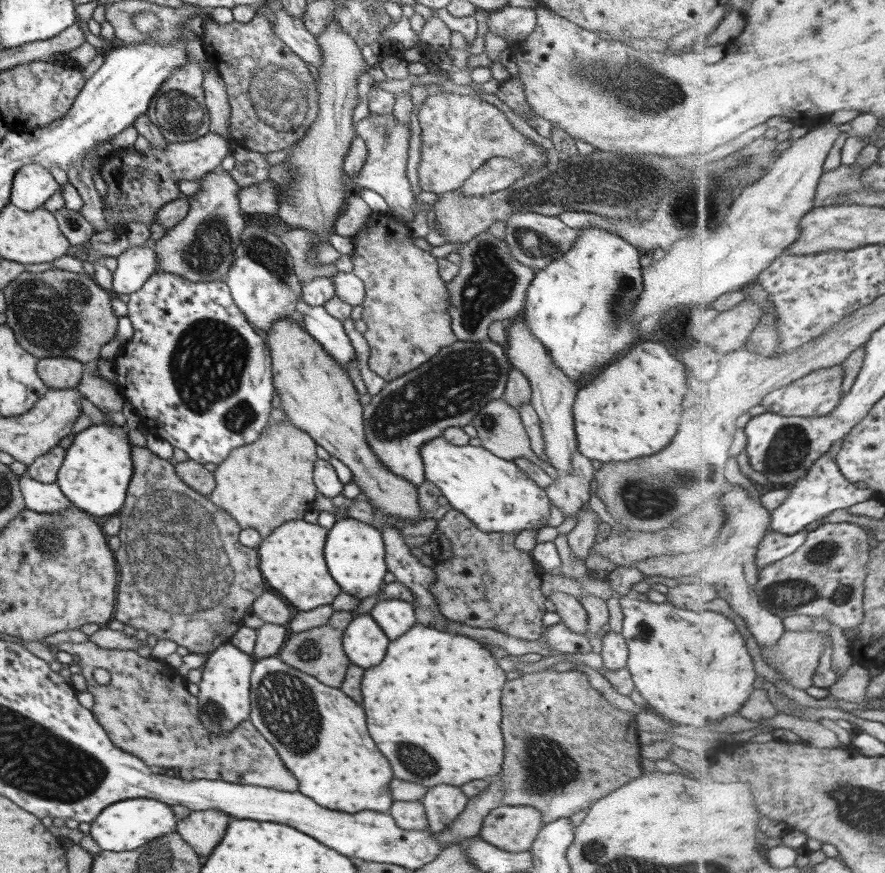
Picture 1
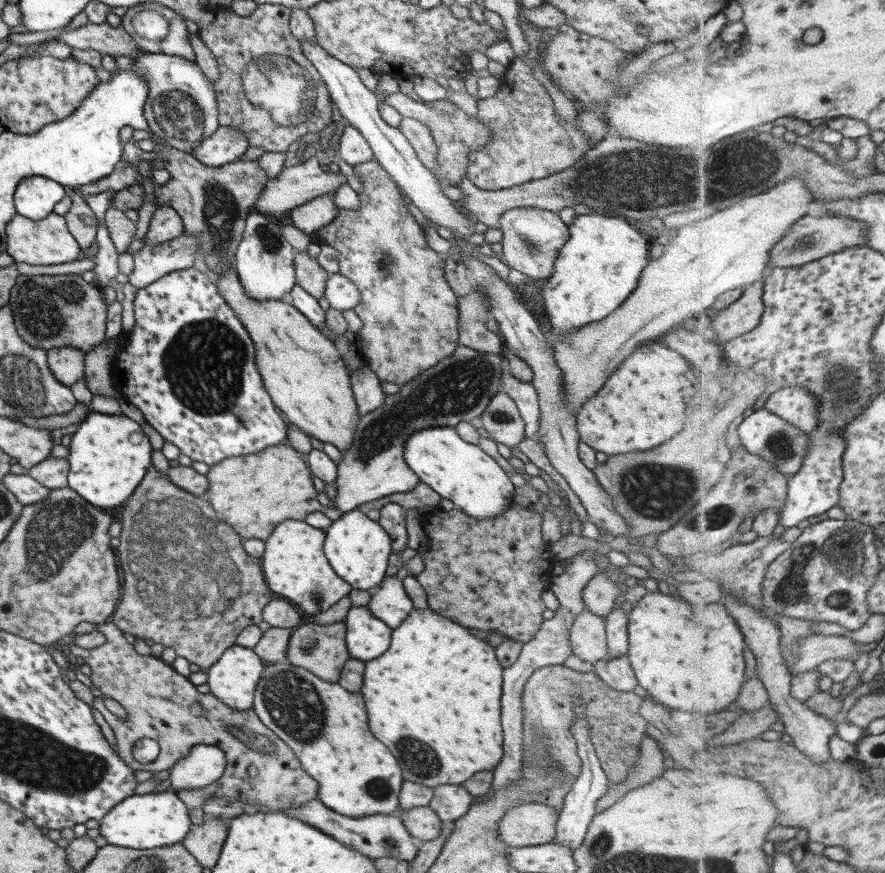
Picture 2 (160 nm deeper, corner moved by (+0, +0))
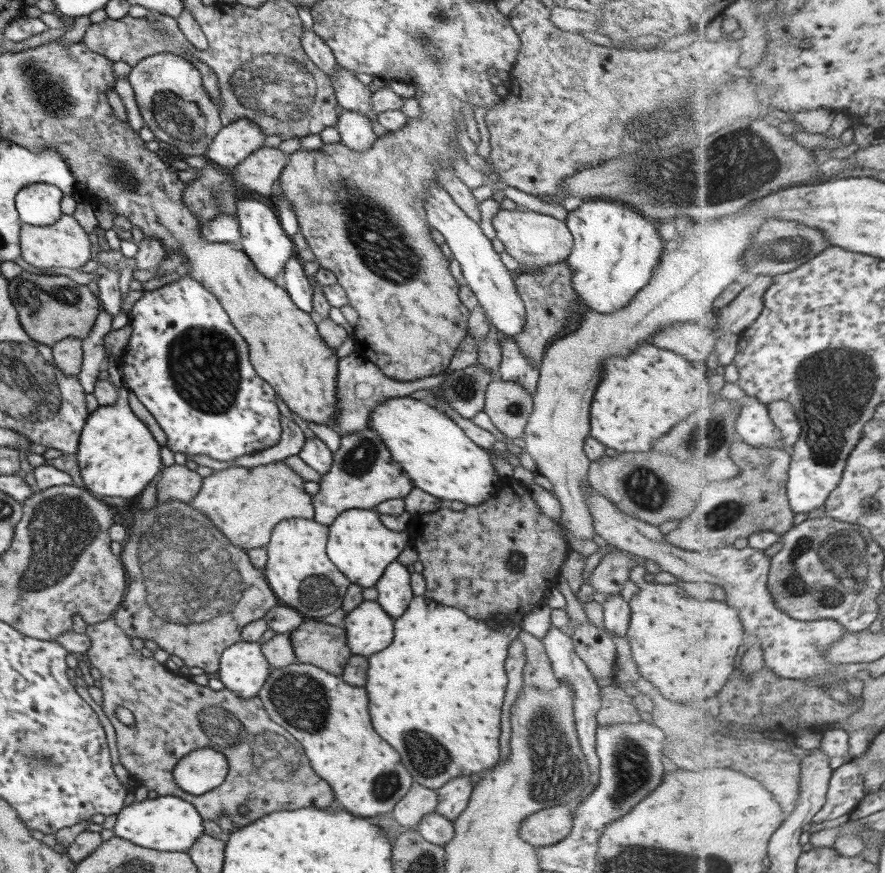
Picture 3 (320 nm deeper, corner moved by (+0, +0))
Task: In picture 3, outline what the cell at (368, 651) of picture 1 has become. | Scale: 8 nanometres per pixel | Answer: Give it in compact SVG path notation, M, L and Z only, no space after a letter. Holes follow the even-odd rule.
M361 601L345 615L342 625L350 654L369 656L383 650L393 638L393 625L377 601Z

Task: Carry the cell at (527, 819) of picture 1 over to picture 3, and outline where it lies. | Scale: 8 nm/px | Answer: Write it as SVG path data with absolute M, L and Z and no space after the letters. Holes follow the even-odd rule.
M567 805L539 810L523 819L519 838L534 847L551 846L569 835L572 816Z

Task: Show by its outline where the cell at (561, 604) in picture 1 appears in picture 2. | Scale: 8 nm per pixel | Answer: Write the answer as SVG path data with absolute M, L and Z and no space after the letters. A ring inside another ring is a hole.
M586 609L572 620L568 641L572 654L585 662L593 664L598 660L609 658L604 617L597 616Z

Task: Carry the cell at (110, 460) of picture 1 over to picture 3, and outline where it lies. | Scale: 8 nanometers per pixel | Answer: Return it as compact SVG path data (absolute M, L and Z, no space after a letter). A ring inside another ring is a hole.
M123 386L116 391L117 399L112 405L98 405L94 411L88 414L80 432L75 454L79 474L83 484L87 487L87 492L99 500L100 496L119 496L119 498L126 499L137 496L151 482L153 476L160 471L159 468L162 465L159 457L159 444L153 439L143 422L137 419L129 409L127 403L128 390Z

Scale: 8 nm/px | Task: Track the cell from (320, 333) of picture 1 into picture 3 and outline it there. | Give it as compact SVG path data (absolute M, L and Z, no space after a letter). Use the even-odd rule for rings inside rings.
M296 256L289 257L284 264L279 283L297 308L310 313L312 286L309 279L303 275L302 269L302 262Z

